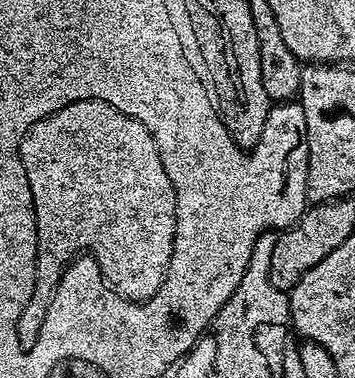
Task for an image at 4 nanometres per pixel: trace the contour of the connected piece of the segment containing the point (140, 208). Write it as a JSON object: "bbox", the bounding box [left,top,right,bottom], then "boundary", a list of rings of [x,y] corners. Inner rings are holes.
{"bbox":[17,100,177,348],"boundary":[[[102,100],[71,102],[63,106],[63,110],[55,110],[55,114],[29,127],[21,143],[21,161],[31,190],[37,227],[35,290],[27,306],[23,306],[17,323],[21,348],[35,344],[61,275],[74,257],[91,254],[110,287],[128,300],[149,300],[161,289],[175,242],[177,199],[175,186],[171,186],[171,178],[167,178],[165,163],[155,146],[155,138],[143,122]]]}

